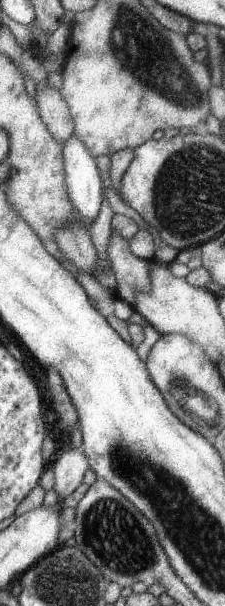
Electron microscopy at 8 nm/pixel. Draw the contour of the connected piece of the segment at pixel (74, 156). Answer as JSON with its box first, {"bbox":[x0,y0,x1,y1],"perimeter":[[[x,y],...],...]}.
{"bbox":[63,133,104,225],"perimeter":[[[76,133],[63,143],[63,156],[68,197],[85,221],[84,225],[90,225],[104,201],[104,176],[96,164],[96,157]]]}

